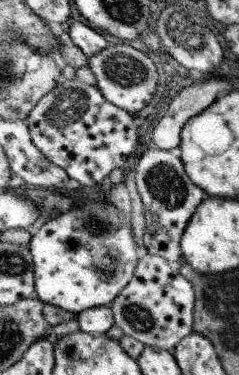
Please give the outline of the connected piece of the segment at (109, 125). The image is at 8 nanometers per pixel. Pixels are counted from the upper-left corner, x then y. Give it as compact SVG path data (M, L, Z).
M77 78L62 79L47 95L41 97L37 105L29 112L25 122L29 128L33 145L55 165L65 170L71 184L80 187L99 185L117 167L125 167L127 159L133 155L137 145L137 127L133 117L109 103L97 86L81 83Z

